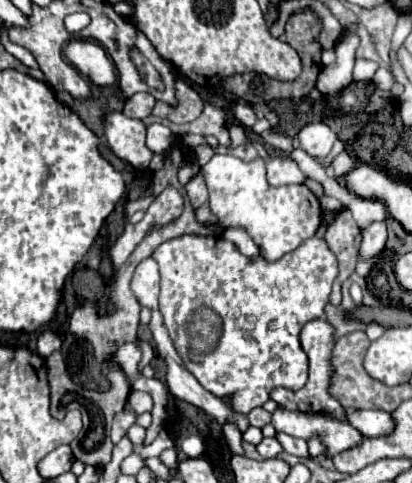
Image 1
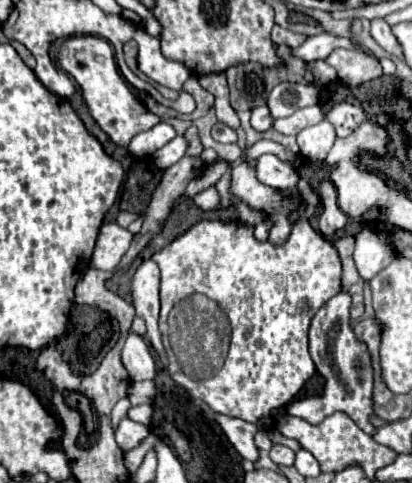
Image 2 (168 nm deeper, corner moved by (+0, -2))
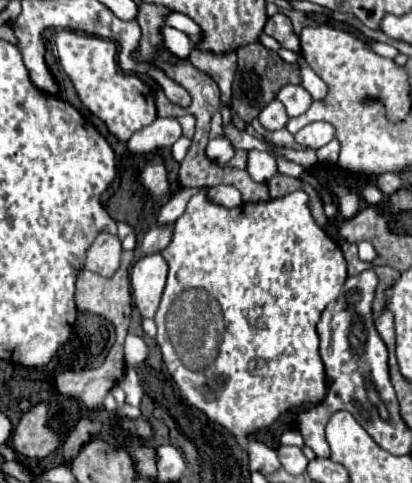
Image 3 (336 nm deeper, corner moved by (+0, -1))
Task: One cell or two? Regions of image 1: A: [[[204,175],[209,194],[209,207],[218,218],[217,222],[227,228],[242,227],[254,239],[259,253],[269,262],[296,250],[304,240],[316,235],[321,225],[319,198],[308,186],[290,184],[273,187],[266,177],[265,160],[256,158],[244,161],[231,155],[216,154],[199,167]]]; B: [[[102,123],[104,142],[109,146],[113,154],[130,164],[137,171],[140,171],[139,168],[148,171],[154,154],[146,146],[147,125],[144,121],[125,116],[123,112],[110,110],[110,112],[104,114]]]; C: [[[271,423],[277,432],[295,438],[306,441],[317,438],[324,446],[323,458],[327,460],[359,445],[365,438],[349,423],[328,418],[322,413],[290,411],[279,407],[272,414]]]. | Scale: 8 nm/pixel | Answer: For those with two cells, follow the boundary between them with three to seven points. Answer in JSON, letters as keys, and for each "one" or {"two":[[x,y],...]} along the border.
{"A":"one","B":"one","C":"one"}

